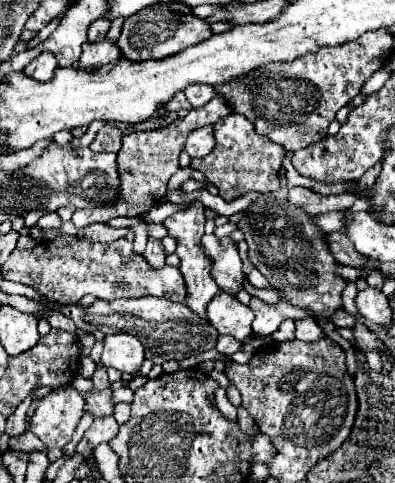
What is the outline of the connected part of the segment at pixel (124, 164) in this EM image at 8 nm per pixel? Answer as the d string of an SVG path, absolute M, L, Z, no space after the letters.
M215 96L205 106L193 108L185 118L177 118L175 122L171 122L165 128L149 130L149 132L133 132L133 134L123 136L123 146L117 154L117 170L119 170L119 176L121 176L119 198L111 206L99 206L95 210L75 210L71 222L77 228L85 228L85 226L95 224L95 222L107 224L115 216L133 218L133 216L145 214L151 206L161 202L161 198L167 192L167 180L179 170L179 154L183 150L183 142L185 142L187 134L195 128L199 128L199 126L215 124L217 120L221 120L227 114L231 114L231 108L223 102L223 98Z

